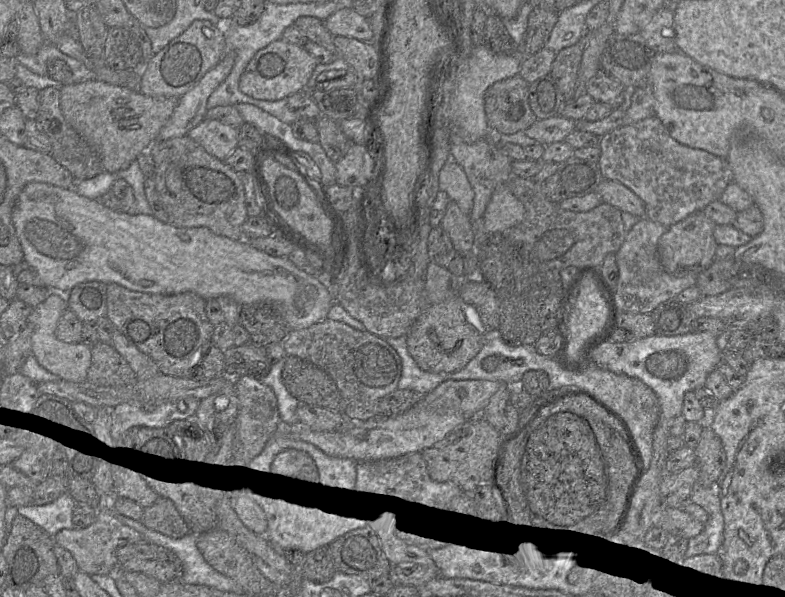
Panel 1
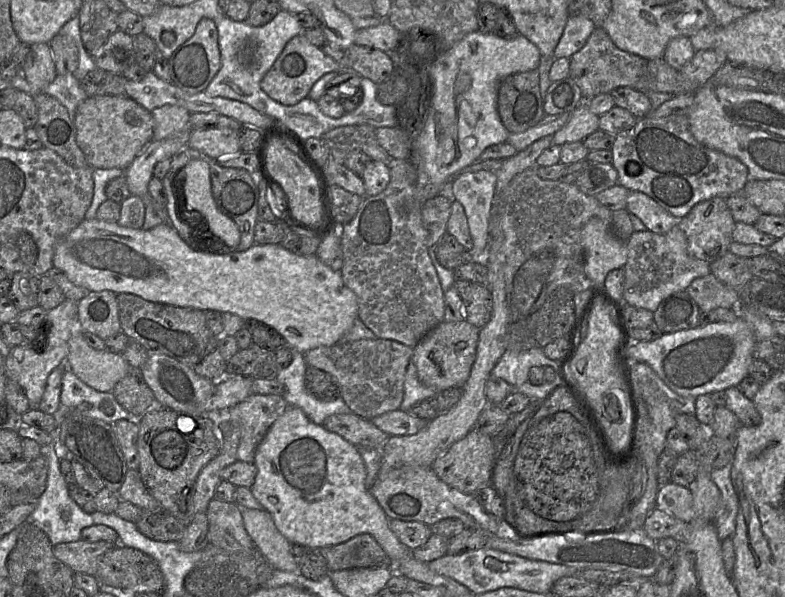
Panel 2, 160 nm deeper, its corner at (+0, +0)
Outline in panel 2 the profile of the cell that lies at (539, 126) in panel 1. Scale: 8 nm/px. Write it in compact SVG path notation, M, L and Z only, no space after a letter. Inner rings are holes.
M581 105L569 121L552 135L553 145L563 146L567 143L582 142L587 136L599 130L598 115L590 112L587 105Z

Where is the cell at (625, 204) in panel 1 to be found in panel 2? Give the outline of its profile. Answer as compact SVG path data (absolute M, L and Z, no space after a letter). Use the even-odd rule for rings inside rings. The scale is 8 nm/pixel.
M631 191L627 198L626 210L636 215L647 230L656 234L665 234L678 225L678 219L663 209L648 195Z

